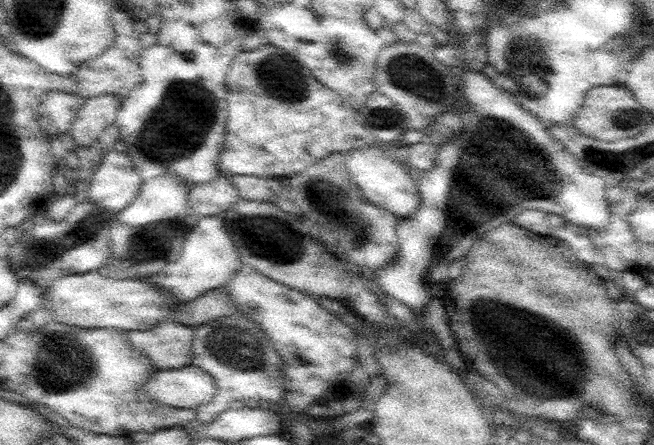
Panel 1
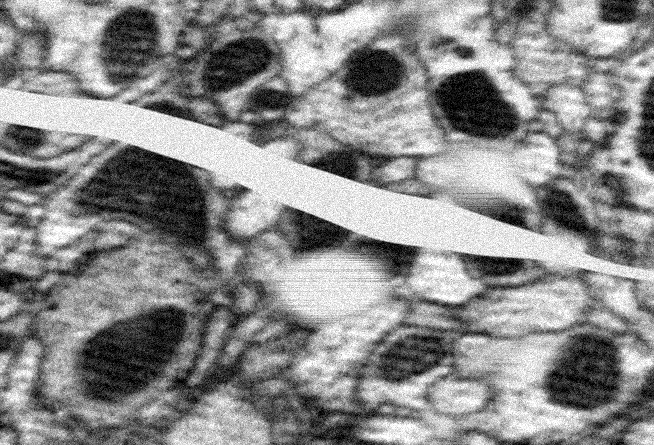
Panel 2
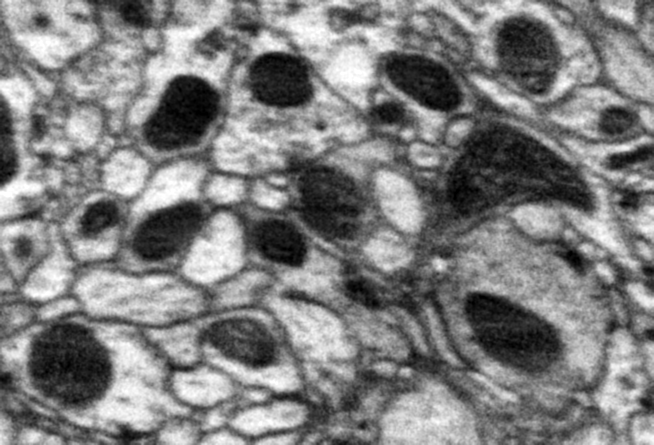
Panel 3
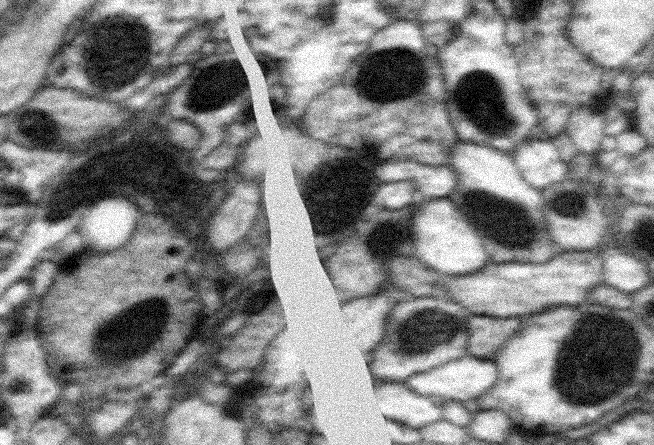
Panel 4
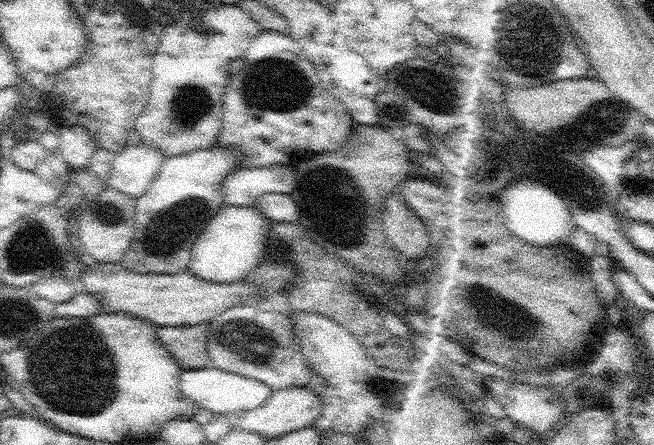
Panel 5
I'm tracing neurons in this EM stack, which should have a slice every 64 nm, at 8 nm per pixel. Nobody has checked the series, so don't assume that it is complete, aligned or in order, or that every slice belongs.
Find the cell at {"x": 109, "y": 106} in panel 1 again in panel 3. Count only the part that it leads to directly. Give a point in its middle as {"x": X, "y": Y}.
{"x": 86, "y": 124}

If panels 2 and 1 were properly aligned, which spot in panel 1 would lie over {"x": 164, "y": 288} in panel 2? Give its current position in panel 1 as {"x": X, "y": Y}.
{"x": 487, "y": 277}

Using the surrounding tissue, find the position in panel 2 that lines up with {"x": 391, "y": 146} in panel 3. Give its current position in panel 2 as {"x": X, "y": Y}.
{"x": 266, "y": 127}

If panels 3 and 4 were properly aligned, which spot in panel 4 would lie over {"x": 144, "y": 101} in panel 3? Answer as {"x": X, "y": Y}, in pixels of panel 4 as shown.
{"x": 522, "y": 97}

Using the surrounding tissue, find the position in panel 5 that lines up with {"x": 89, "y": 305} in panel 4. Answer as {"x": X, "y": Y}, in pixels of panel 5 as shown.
{"x": 555, "y": 297}

